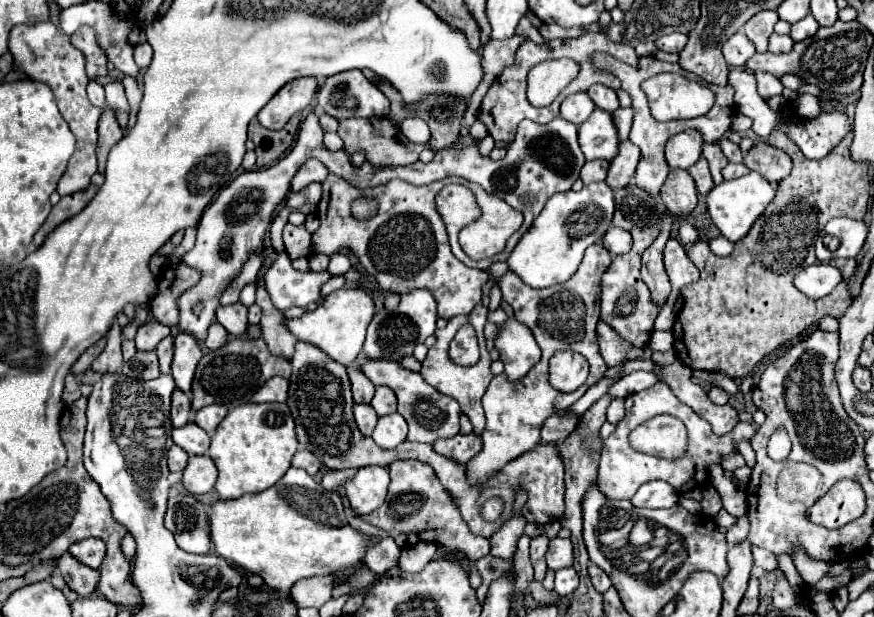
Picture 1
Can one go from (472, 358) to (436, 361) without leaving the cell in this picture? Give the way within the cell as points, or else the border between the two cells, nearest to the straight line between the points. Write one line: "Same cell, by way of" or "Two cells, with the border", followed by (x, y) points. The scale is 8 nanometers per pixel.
Two cells, with the border (448, 349), (449, 358), (455, 364), (466, 367), (478, 364), (480, 360), (480, 350), (475, 331)

